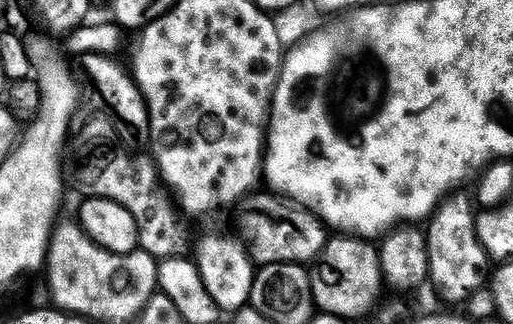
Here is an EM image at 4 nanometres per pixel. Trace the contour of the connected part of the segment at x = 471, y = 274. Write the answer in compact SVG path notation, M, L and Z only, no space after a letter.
M455 194L439 205L425 228L427 237L427 257L429 258L429 284L439 291L439 296L447 304L466 305L467 299L478 292L489 280L487 264L489 257L480 246L475 230L476 213L471 212L473 200Z

